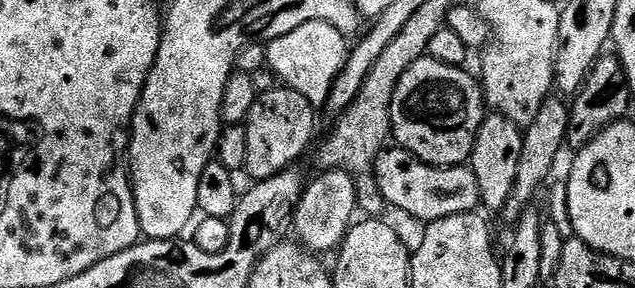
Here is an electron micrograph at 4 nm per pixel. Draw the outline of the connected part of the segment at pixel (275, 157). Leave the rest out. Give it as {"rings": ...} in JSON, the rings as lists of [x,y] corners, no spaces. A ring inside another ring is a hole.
{"rings":[[[268,88],[257,97],[254,108],[248,113],[246,129],[248,135],[244,138],[244,162],[248,165],[249,179],[259,180],[269,178],[278,172],[287,170],[297,165],[296,161],[308,150],[308,145],[312,142],[312,133],[316,130],[316,114],[314,107],[307,102],[306,98],[298,92],[287,89]]]}

